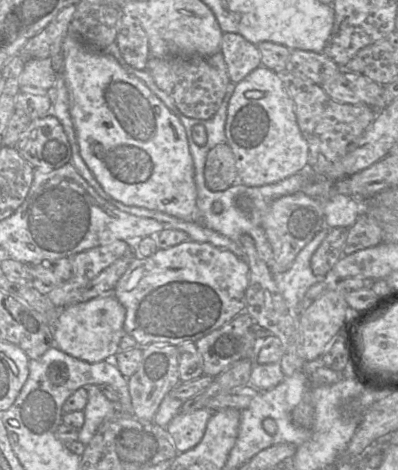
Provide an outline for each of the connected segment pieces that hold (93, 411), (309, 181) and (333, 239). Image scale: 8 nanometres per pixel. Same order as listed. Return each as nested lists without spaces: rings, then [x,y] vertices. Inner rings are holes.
[[[97,385],[83,386],[88,392],[88,401],[84,408],[84,424],[79,430],[78,441],[87,445],[100,424],[117,411],[118,406],[105,397]]]
[[[230,82],[227,86],[226,94],[224,99],[217,110],[217,112],[209,119],[195,119],[184,116],[176,107],[171,97],[164,91],[159,92],[154,89],[152,92],[167,106],[167,108],[181,121],[183,124],[189,151],[192,156],[194,165],[194,181],[197,189],[197,208],[199,211],[199,223],[217,231],[232,240],[236,240],[240,235],[249,235],[256,247],[259,257],[267,264],[270,268],[272,265],[273,253],[271,246],[266,238],[264,229],[261,226],[262,218],[267,212],[270,204],[283,196],[291,195],[297,192],[303,192],[308,196],[315,198],[324,198],[328,192],[328,187],[334,182],[326,180],[324,178],[318,178],[309,169],[305,169],[297,174],[294,174],[282,181],[267,184],[263,186],[246,186],[239,181],[223,191],[212,191],[207,188],[204,179],[204,167],[208,151],[216,146],[217,144],[226,142],[225,135],[225,123],[227,118],[227,108],[229,100],[234,92],[236,83]],[[194,125],[203,125],[207,134],[207,142],[200,146],[196,144],[192,139],[192,128]]]
[[[330,228],[310,259],[312,272],[317,277],[329,277],[332,267],[344,255],[343,250],[347,235],[347,228]]]

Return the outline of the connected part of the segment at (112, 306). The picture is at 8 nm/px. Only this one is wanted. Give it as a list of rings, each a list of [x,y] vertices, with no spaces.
[[[113,293],[85,302],[74,303],[61,309],[53,325],[55,346],[79,360],[89,363],[104,361],[119,351],[124,332],[125,307]]]

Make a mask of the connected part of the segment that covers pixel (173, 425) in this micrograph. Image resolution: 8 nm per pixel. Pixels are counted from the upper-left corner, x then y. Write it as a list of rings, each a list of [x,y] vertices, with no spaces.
[[[204,407],[188,414],[177,414],[170,421],[166,430],[179,453],[200,443],[213,412],[215,411]]]

